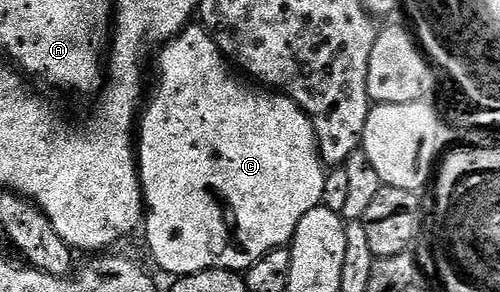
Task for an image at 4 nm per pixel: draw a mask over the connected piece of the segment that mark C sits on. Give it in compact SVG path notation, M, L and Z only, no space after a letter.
M189 25L188 29L183 30L177 38L173 38L161 50L164 51L156 62L156 70L160 75L156 78L156 87L153 90L151 87L150 97L139 115L138 137L135 139L136 161L140 170L140 189L144 191L146 211L142 223L142 234L148 237L148 250L152 253L153 260L166 273L172 274L171 276L197 274L203 270L235 270L237 272L249 270L255 262L262 260L262 256L266 256L266 252L287 247L292 241L302 216L306 216L306 212L310 212L322 203L326 167L320 160L320 146L316 142L312 120L298 104L294 104L294 100L290 100L286 95L257 88L245 81L243 77L237 76L228 59L224 57L218 44L214 44L214 40L203 25Z

